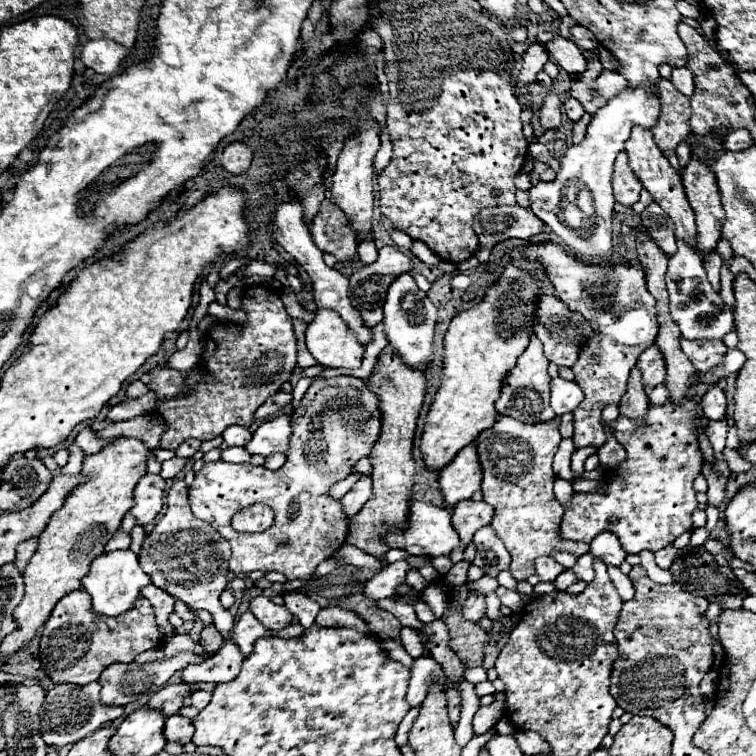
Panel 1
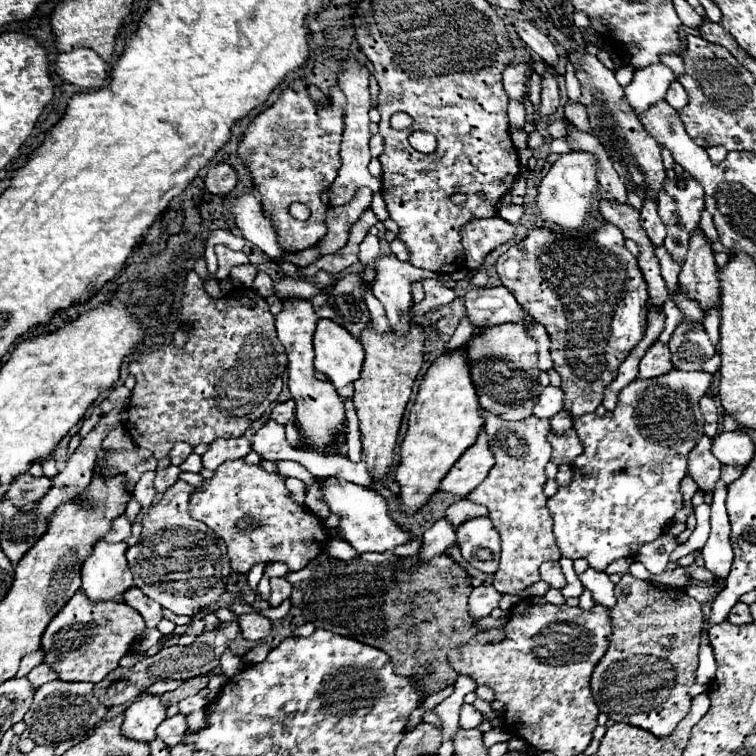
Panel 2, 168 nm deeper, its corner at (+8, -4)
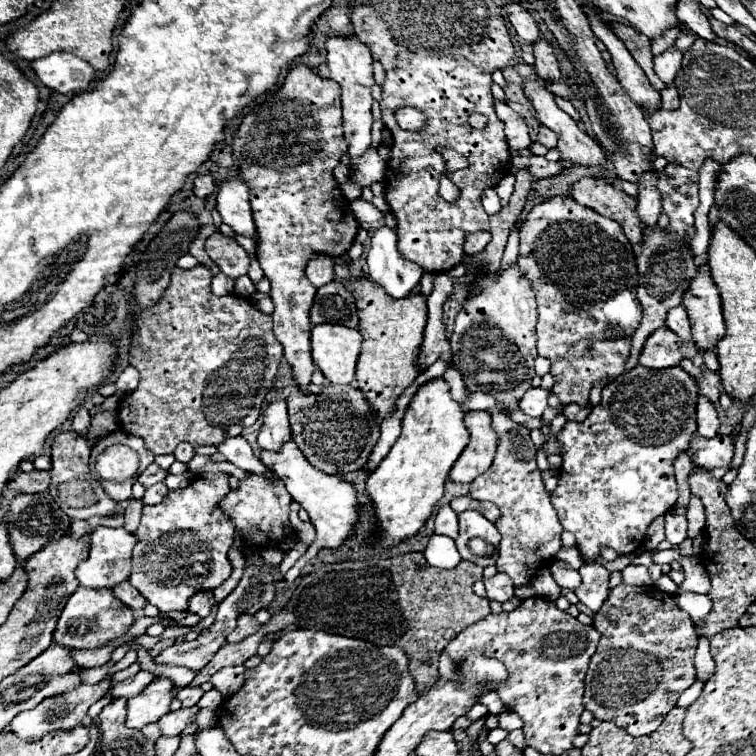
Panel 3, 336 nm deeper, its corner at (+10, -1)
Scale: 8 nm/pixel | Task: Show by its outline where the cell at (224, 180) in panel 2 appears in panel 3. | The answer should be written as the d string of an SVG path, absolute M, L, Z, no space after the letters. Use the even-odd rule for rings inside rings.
M203 174L203 176L195 178L195 194L199 198L207 198L209 194L213 194L213 190L215 190L213 174Z

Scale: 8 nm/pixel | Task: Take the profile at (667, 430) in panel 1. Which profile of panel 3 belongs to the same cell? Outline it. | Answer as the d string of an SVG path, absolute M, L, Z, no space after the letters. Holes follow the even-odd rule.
M635 366L603 388L601 404L593 406L591 414L583 422L567 422L563 426L557 436L563 446L563 466L559 470L559 484L553 492L555 510L563 530L575 536L577 550L585 564L595 564L603 546L613 548L617 554L635 552L639 544L643 544L649 524L675 506L677 484L673 462L679 454L689 450L689 442L695 438L697 396L699 388L693 376L687 374L681 366L665 370Z

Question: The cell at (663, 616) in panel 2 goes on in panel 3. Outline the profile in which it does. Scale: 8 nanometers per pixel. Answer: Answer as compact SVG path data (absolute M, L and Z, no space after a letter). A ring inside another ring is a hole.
M621 582L609 592L605 606L601 606L593 618L593 626L601 632L601 642L589 662L585 678L585 708L599 720L615 722L631 736L655 732L667 712L677 706L679 696L697 680L693 666L697 632L691 616L677 606L673 594L665 594L655 586L629 586Z

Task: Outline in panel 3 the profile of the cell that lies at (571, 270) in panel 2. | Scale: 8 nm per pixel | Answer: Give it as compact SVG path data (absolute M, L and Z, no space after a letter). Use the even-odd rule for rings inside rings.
M555 196L547 202L537 204L527 220L521 224L519 228L519 258L517 258L517 266L521 268L521 274L527 278L527 282L533 286L535 298L537 298L537 310L539 310L539 322L537 322L537 350L539 356L545 356L551 360L551 374L555 378L555 386L551 388L553 394L561 400L561 404L579 404L579 406L587 406L589 402L589 392L593 388L593 382L609 382L613 378L617 378L619 374L625 372L625 358L629 356L629 348L631 348L631 336L637 330L639 322L641 322L641 306L637 302L637 284L639 284L639 274L637 274L637 264L635 264L635 254L633 248L629 244L629 240L623 234L623 228L619 222L609 220L601 214L597 214L591 208L581 206L579 202L575 202L573 198L563 198L563 196Z

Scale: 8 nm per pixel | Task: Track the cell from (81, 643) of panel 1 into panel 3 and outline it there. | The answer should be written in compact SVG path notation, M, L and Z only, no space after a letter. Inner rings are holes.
M79 586L75 594L69 598L63 614L53 632L53 642L65 648L83 648L83 650L99 650L101 646L121 638L129 632L135 622L133 610L129 610L123 602L119 602L111 590L93 590Z

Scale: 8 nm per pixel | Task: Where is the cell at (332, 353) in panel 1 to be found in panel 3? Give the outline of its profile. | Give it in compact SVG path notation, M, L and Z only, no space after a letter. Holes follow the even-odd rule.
M317 324L311 330L315 366L331 384L351 384L361 350L361 334L341 324Z

